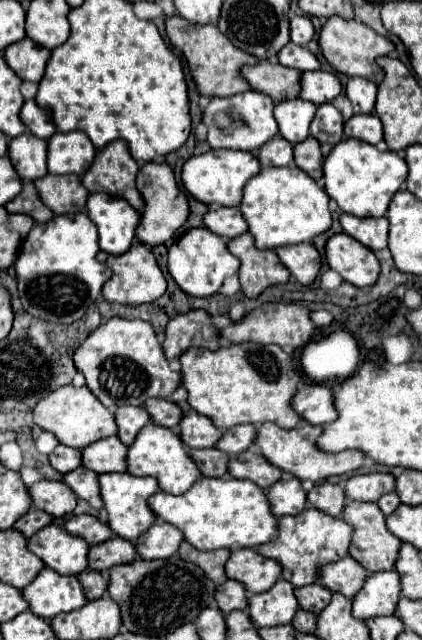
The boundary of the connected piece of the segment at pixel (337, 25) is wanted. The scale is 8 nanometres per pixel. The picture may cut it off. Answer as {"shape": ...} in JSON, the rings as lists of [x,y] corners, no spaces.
{"shape":[[[330,17],[320,33],[320,49],[326,61],[332,65],[334,71],[344,73],[348,77],[366,77],[374,83],[384,79],[384,71],[376,65],[376,59],[394,51],[394,43],[386,37],[380,37],[376,31],[366,27],[358,21],[344,21],[342,17]]]}

